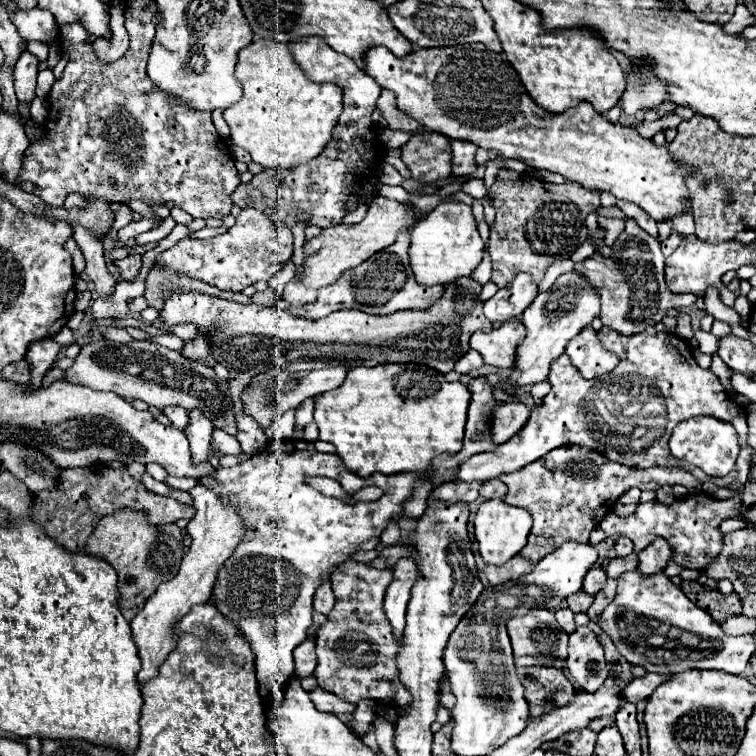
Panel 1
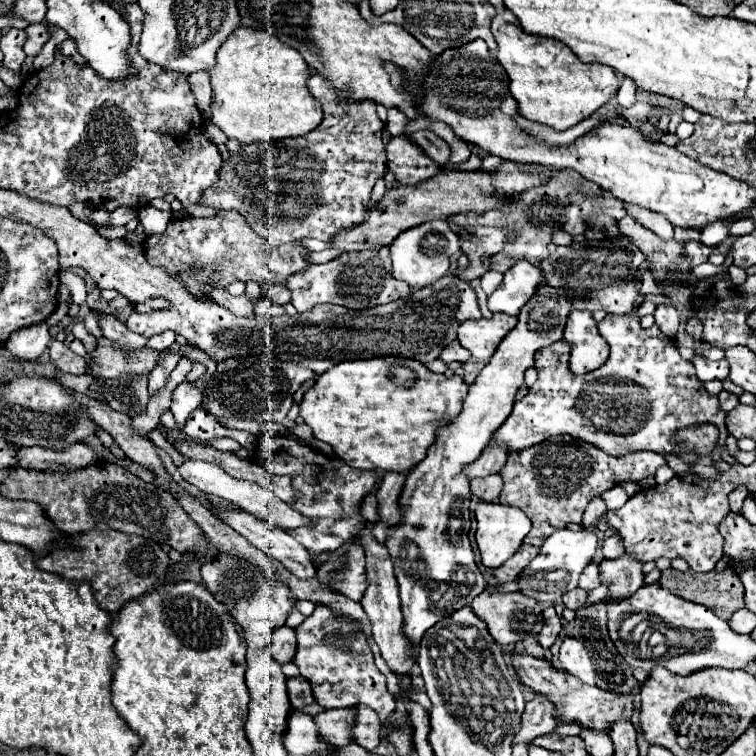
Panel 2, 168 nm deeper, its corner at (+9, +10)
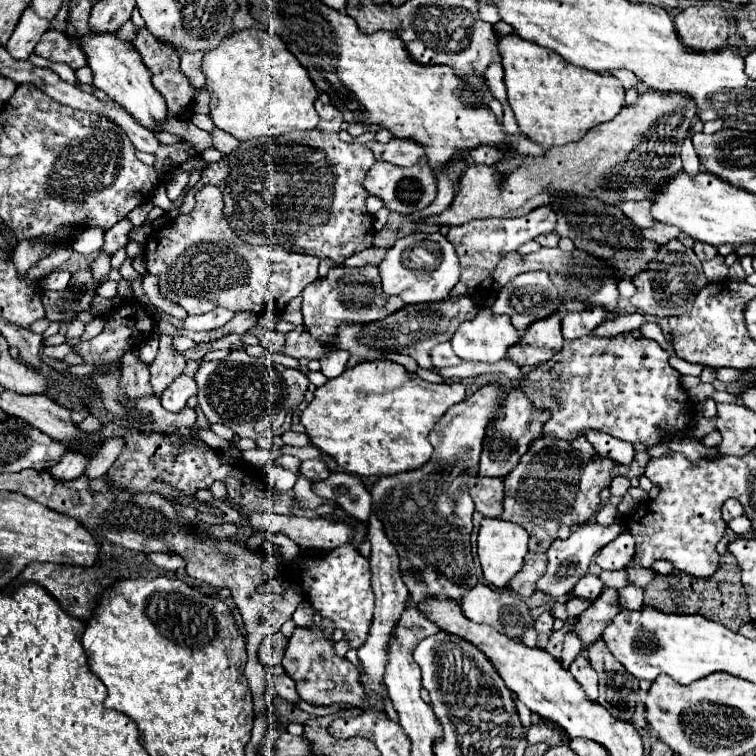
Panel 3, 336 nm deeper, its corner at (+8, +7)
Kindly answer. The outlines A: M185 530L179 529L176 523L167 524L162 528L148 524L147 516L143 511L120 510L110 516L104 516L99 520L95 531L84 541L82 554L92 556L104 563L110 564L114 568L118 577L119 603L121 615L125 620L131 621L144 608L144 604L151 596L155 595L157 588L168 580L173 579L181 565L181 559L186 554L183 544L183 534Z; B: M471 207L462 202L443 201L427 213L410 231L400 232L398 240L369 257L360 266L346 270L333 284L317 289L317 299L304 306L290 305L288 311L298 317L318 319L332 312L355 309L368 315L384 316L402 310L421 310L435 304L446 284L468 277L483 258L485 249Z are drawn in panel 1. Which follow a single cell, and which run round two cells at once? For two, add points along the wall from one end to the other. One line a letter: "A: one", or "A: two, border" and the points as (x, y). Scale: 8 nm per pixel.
A: one
B: two, border (410, 231), (407, 259), (414, 280), (424, 285), (442, 284), (444, 286)

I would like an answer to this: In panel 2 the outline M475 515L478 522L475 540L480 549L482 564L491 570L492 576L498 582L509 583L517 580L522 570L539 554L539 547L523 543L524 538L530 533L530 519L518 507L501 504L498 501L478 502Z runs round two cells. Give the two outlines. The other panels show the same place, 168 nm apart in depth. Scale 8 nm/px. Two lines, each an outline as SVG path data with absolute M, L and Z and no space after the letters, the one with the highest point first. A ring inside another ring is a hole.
M478 502L475 510L478 530L476 530L475 540L480 549L481 562L487 569L493 569L502 565L510 558L521 544L524 538L530 533L531 521L528 516L516 506L495 502Z
M521 544L520 548L502 565L491 569L491 574L498 582L506 583L517 580L522 570L539 554L539 547Z

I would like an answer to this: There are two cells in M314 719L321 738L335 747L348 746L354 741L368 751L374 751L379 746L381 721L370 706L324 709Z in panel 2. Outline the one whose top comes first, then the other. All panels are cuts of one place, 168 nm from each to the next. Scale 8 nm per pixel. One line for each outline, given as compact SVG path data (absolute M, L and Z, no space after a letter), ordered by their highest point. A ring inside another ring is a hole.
M357 705L357 721L354 727L356 743L368 751L374 751L381 740L381 721L374 709L366 705Z
M357 708L324 709L314 719L321 738L329 744L343 747L355 741L353 730L357 721Z

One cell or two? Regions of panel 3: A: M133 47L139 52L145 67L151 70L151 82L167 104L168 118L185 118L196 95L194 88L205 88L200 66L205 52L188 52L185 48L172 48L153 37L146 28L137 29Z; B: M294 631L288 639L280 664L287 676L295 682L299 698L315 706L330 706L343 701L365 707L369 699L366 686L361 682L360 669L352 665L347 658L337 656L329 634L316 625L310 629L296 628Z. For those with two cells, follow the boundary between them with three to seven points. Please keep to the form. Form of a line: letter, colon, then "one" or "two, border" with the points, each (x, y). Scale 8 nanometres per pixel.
A: two, border (174, 48), (173, 50), (178, 57), (180, 72), (194, 87)
B: one

